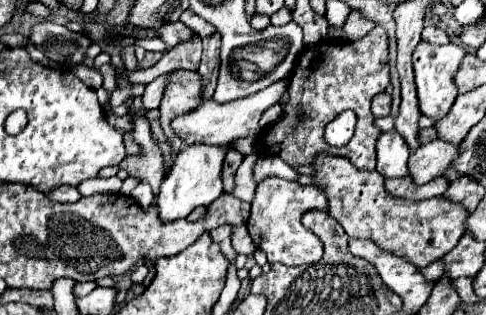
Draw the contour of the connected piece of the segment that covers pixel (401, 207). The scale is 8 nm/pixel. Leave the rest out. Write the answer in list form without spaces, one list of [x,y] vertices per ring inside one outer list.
[[[318,154],[312,162],[312,182],[324,190],[328,198],[328,214],[344,226],[352,238],[368,238],[384,252],[396,252],[414,266],[424,268],[450,252],[464,234],[464,220],[468,212],[442,196],[428,200],[394,200],[384,190],[384,176],[376,170],[358,170],[344,156]]]

